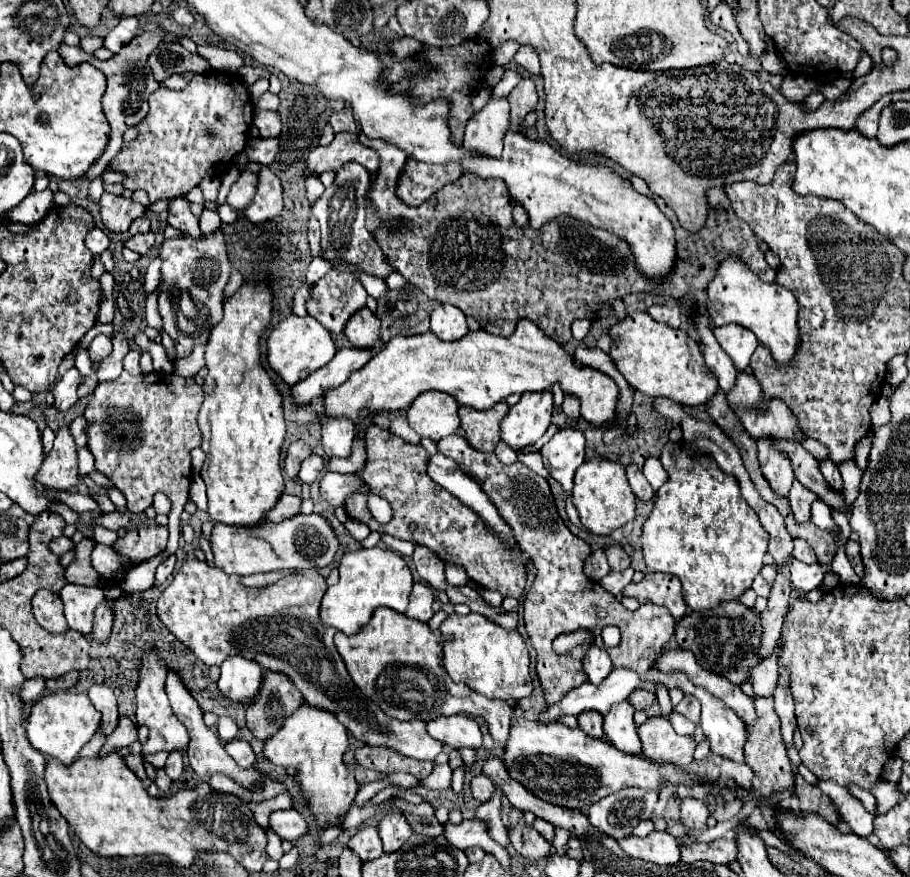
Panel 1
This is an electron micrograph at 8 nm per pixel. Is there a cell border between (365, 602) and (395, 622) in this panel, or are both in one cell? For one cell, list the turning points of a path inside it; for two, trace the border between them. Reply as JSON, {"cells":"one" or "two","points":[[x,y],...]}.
{"cells":"two","points":[[336,632],[343,632],[347,635],[358,633],[361,627],[371,620],[377,607],[388,607],[399,611],[399,613],[405,612]]}

